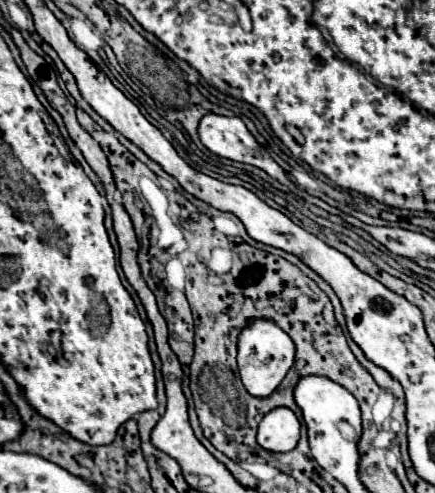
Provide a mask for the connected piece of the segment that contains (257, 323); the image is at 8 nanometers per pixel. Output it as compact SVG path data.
M249 319L247 327L241 329L239 333L237 349L239 349L237 365L239 365L241 381L245 389L255 397L271 395L279 387L279 383L287 375L295 359L293 339L275 321L269 321L269 319Z

